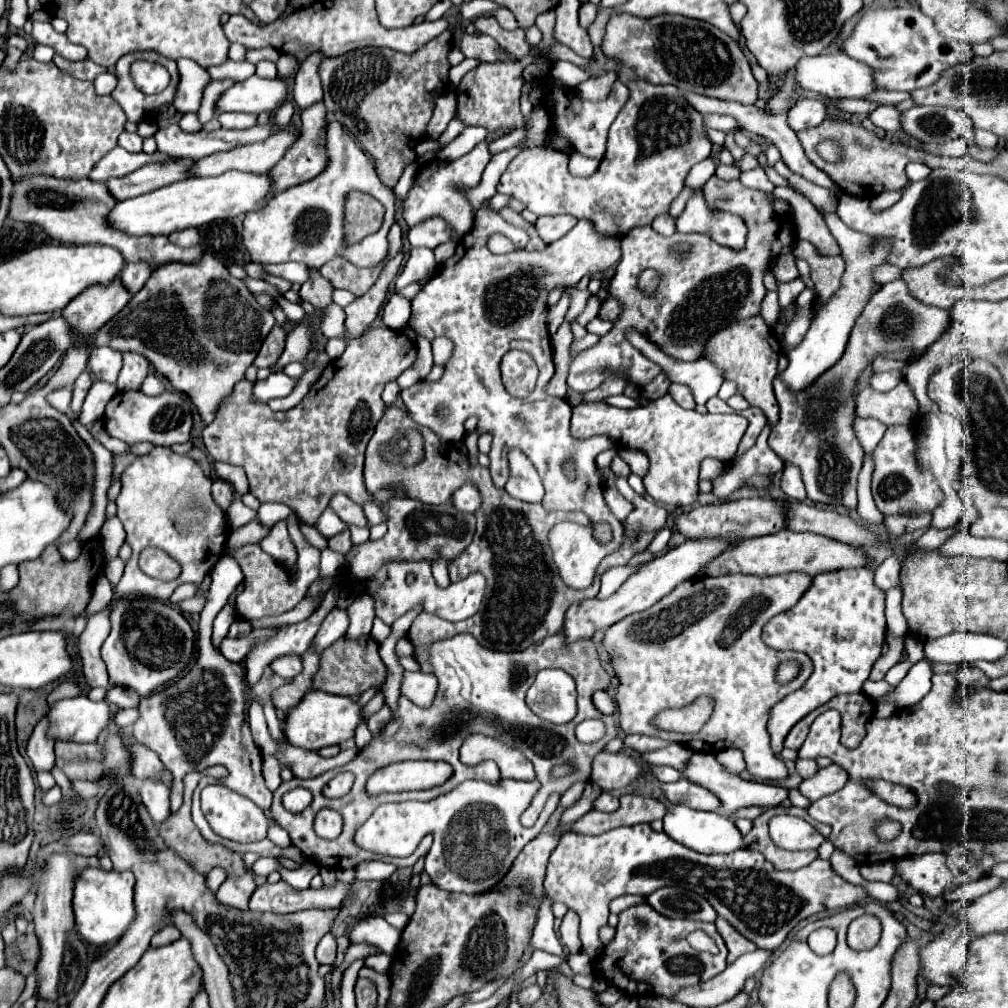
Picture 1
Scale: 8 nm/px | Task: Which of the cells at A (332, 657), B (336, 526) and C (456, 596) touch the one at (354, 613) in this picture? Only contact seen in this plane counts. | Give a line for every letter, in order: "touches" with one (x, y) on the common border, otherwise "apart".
A: touches (356, 637)
B: apart
C: touches (374, 605)

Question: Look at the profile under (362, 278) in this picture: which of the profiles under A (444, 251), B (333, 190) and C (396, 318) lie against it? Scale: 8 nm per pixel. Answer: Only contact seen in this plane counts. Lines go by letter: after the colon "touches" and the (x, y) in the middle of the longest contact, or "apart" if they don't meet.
A: apart
B: touches (350, 262)
C: apart

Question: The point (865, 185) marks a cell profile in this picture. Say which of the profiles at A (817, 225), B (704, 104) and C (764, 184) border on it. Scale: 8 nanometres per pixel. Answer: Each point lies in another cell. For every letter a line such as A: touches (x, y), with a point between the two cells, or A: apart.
A: apart
B: touches (813, 163)
C: apart

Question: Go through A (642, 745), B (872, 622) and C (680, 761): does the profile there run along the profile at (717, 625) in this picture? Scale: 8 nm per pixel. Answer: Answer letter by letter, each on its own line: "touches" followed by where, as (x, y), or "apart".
A: touches (650, 736)
B: touches (785, 650)
C: touches (686, 746)

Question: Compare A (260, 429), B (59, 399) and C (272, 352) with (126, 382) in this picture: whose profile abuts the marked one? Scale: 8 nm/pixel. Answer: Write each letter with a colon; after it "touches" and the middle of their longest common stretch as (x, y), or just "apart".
A: apart
B: apart
C: apart

